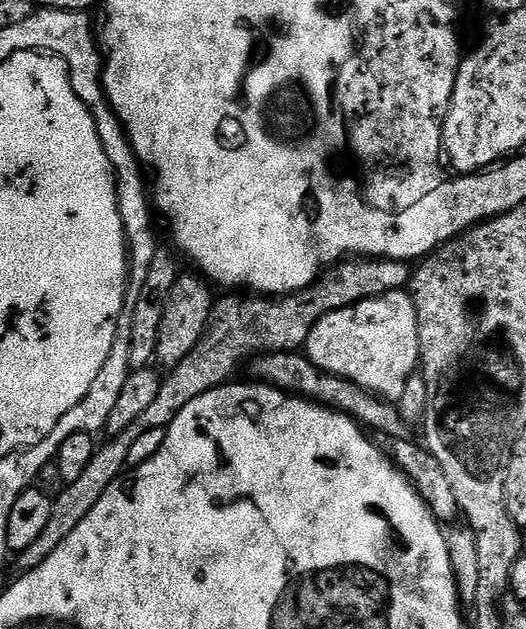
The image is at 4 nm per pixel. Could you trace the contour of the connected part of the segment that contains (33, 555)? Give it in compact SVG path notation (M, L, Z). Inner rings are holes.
M352 256L325 270L311 286L296 294L276 296L271 300L252 296L249 302L244 298L234 299L228 306L228 314L232 318L213 317L202 340L198 340L194 352L190 352L190 356L186 356L182 364L167 371L166 377L160 383L158 396L151 402L150 408L146 408L146 412L142 412L142 416L138 416L138 420L134 420L134 424L126 428L126 432L109 437L109 442L105 446L103 443L97 449L90 464L82 471L82 476L67 483L62 493L52 498L50 524L46 524L46 532L42 532L42 536L38 536L38 540L34 540L30 548L19 551L19 569L27 572L42 564L42 560L46 560L46 556L50 556L50 552L54 552L54 548L58 548L58 544L62 544L62 540L66 540L66 536L70 536L70 532L74 532L74 528L78 528L78 524L82 524L82 520L90 516L90 508L94 508L94 504L102 500L106 488L110 488L110 484L114 484L114 480L125 473L130 448L134 445L134 440L142 436L142 432L150 432L150 428L167 428L176 419L178 412L182 412L182 408L190 404L190 400L225 385L244 361L245 365L262 354L299 351L307 343L318 320L322 320L330 312L338 312L347 306L395 290L404 290L409 282L410 266L407 262L399 262L393 258Z

